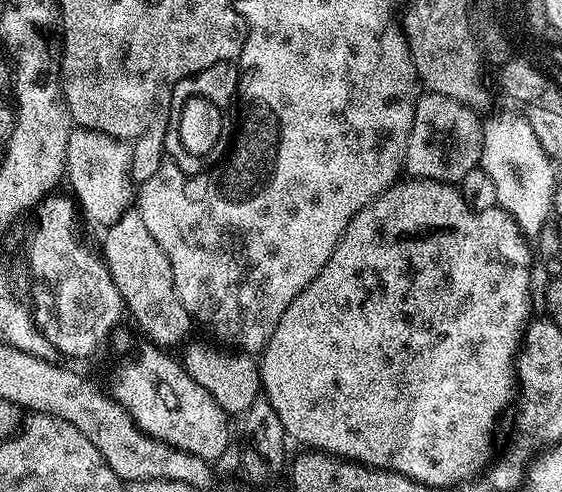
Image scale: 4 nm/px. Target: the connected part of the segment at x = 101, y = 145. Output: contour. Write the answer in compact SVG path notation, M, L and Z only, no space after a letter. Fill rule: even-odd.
M80 127L70 132L65 156L67 185L69 181L70 187L73 188L72 196L80 212L84 216L86 213L95 224L101 225L100 227L115 224L134 200L135 189L129 175L130 160L130 146L126 142L118 141L116 137Z

